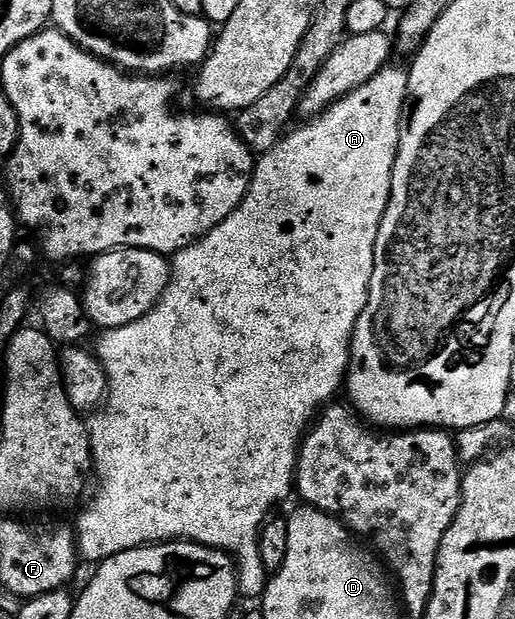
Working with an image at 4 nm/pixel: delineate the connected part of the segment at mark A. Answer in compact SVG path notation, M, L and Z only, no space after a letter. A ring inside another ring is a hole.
M390 65L382 69L375 77L371 77L364 85L354 89L349 95L343 96L329 110L324 111L320 117L314 118L306 127L301 127L298 131L290 130L288 134L282 138L280 143L276 143L273 148L264 152L256 160L253 168L253 173L249 181L249 192L245 195L245 200L238 205L235 213L231 213L231 217L227 217L227 221L223 221L215 229L211 229L211 233L207 233L202 239L197 240L189 247L184 247L182 251L176 252L171 259L171 274L169 284L163 293L163 297L157 302L156 307L147 312L143 317L139 317L139 321L131 321L131 325L123 325L122 327L110 327L104 332L105 335L98 341L95 346L95 354L100 359L105 367L105 376L109 379L109 393L107 402L92 416L93 420L88 420L87 430L91 436L91 446L93 449L93 466L95 468L95 491L97 487L97 496L93 499L93 504L86 509L81 515L81 520L75 523L77 532L77 549L82 560L85 559L92 565L100 565L106 559L115 557L124 551L130 551L136 547L147 547L155 543L167 543L170 541L188 541L191 543L201 543L204 547L215 547L218 551L228 551L230 555L235 557L235 566L237 569L237 577L239 580L239 591L242 596L245 595L254 601L260 600L265 594L265 585L267 582L267 572L263 565L263 557L259 557L259 545L257 538L261 535L261 527L265 520L270 518L273 506L280 499L285 499L295 487L295 474L297 472L297 453L301 445L302 439L305 437L305 432L310 430L311 424L316 420L319 412L330 402L329 399L337 390L342 390L343 384L347 379L347 372L351 366L351 356L349 350L353 344L353 334L357 328L359 317L363 313L363 309L367 305L367 297L371 289L371 273L375 269L375 241L379 237L379 225L383 221L383 213L389 204L389 194L391 193L391 181L393 180L393 166L395 165L395 157L399 149L399 137L401 136L401 120L407 111L407 96L409 94L409 72L403 66L396 67Z

